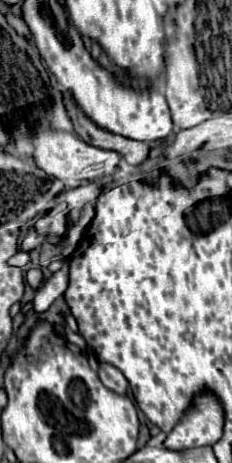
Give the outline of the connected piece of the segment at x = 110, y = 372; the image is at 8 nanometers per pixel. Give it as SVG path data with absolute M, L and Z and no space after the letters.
M100 363L98 376L102 379L104 385L108 385L110 389L118 391L118 393L126 393L126 379L120 375L120 371L116 367L112 367L110 363Z

